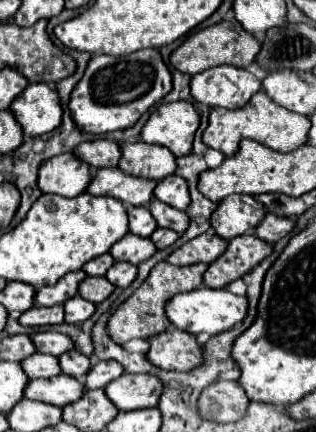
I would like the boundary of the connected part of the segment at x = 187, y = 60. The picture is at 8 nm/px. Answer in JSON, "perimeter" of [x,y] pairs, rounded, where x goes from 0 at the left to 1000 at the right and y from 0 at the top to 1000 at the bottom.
{"perimeter":[[[703,46],[677,60],[639,65],[627,74],[614,74],[608,83],[595,83],[570,111],[557,111],[538,130],[538,144],[557,162],[582,167],[582,171],[627,171],[639,162],[658,162],[665,153],[696,153],[696,148],[734,148],[753,157],[778,157],[785,148],[804,144],[804,130],[823,120],[823,97],[778,74],[747,46]]]}

